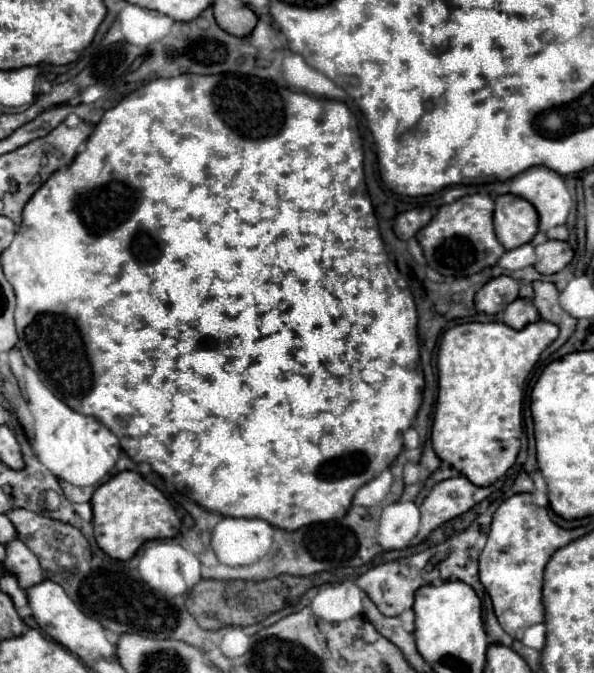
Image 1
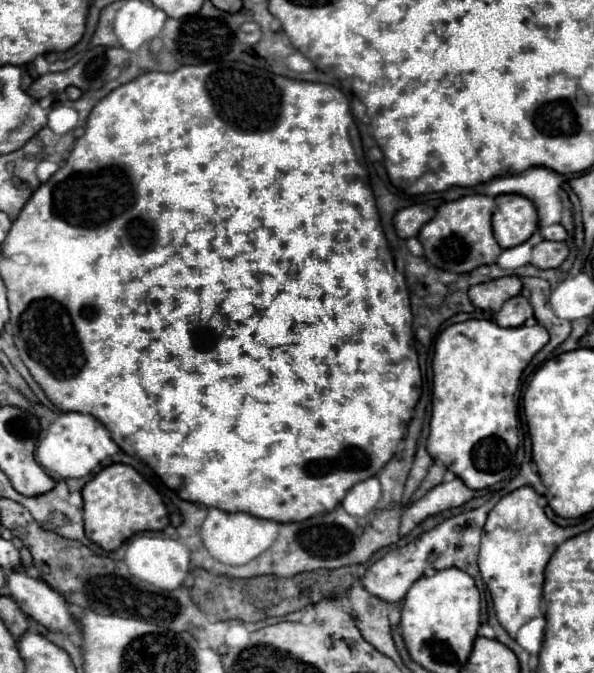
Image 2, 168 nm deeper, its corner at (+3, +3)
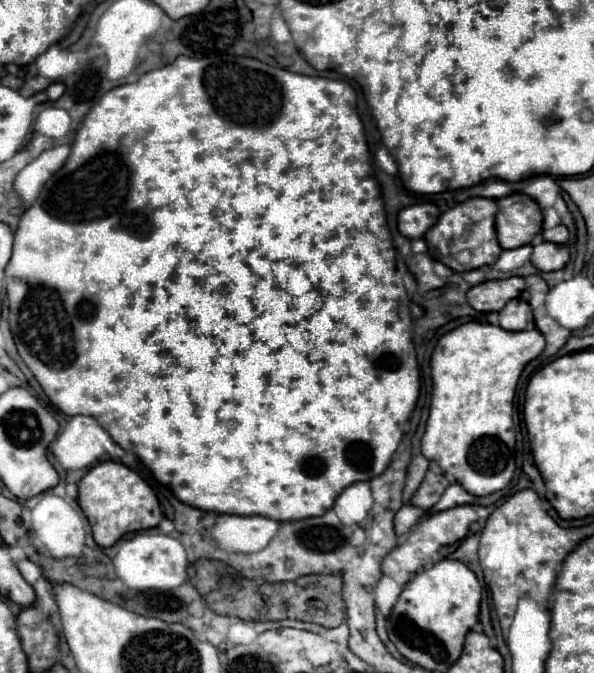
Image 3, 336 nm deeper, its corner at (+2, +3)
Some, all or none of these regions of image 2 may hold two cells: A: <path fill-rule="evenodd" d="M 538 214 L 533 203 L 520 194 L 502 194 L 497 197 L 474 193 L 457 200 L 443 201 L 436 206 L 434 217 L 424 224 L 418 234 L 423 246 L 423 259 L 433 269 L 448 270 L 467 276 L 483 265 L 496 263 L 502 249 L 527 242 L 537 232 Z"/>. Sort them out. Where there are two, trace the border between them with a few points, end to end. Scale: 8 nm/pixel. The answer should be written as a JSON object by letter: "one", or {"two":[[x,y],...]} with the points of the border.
{"A":{"two":[[495,197],[494,211],[490,218],[491,230],[493,237],[503,248]]}}

